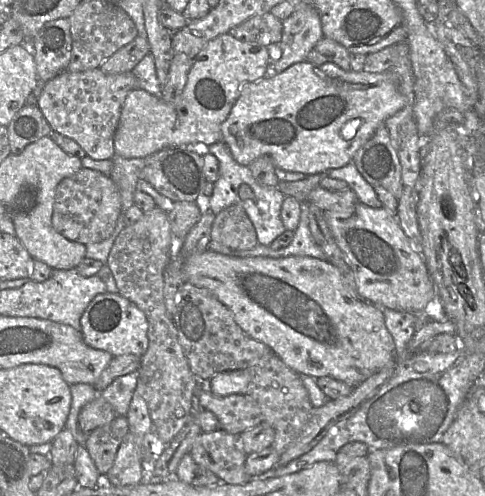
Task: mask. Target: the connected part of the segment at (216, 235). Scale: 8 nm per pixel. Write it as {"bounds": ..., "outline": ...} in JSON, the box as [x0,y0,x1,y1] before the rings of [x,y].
{"bounds":[211,205,258,250],"outline":[[[231,205],[216,214],[211,240],[233,250],[248,250],[258,244],[256,229],[244,208]]]}

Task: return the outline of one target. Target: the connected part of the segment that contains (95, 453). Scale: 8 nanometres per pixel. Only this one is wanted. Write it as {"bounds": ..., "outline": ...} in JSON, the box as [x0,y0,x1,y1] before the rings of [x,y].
{"bounds":[84,416,129,476],"outline":[[[125,416],[117,417],[112,422],[87,434],[84,447],[102,476],[112,468],[120,445],[129,432],[129,423]]]}

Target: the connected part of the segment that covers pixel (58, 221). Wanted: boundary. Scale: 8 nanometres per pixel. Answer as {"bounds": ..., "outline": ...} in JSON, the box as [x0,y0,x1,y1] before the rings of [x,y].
{"bounds":[52,167,121,244],"outline":[[[82,167],[57,186],[52,214],[54,229],[65,238],[83,244],[102,242],[114,231],[121,211],[118,187],[109,175]]]}

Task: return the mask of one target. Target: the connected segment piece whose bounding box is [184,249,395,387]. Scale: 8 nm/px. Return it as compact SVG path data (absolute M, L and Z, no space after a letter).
M207 249L185 260L184 276L185 282L210 291L232 312L248 336L269 346L299 375L316 379L329 376L356 387L395 362L395 343L386 327L383 309L353 292L329 261L307 256L233 257Z

